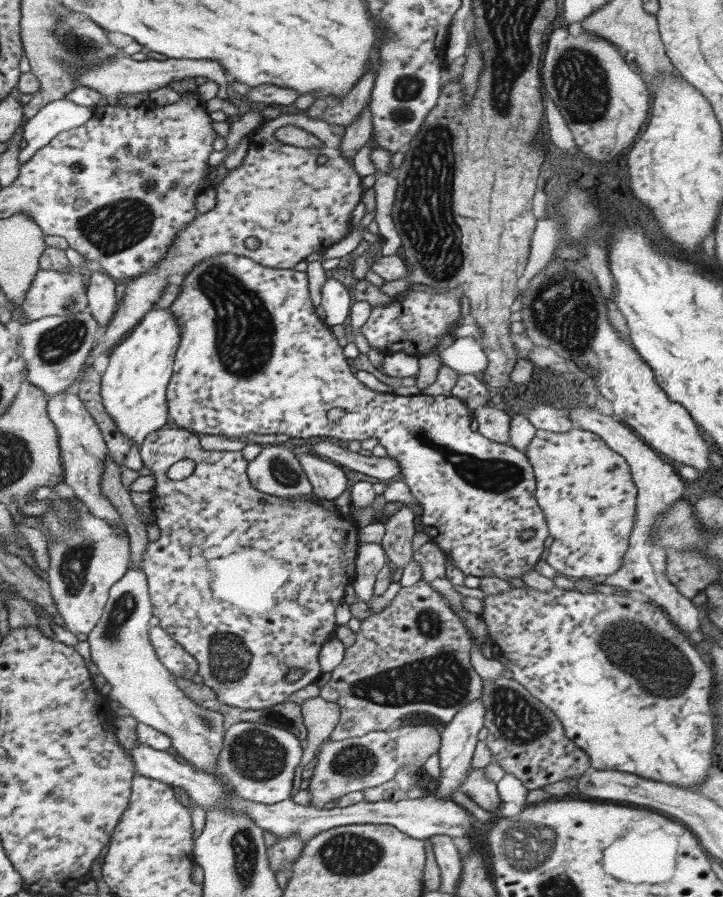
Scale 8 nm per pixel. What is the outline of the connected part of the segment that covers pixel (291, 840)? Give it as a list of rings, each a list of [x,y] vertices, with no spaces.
[[[297,834],[287,835],[286,838],[275,837],[274,844],[266,848],[267,865],[271,872],[289,873],[302,854],[304,842]]]

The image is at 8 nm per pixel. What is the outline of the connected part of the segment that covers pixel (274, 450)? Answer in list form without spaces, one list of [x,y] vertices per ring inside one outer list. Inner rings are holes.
[[[286,444],[261,446],[255,458],[246,462],[245,474],[251,488],[277,499],[295,499],[312,493],[297,457]]]

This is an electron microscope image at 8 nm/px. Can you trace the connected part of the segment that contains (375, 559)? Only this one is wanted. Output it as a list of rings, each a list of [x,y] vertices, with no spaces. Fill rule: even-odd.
[[[357,544],[354,560],[352,587],[355,592],[355,602],[367,603],[374,594],[375,576],[381,567],[387,563],[383,548],[377,544]]]

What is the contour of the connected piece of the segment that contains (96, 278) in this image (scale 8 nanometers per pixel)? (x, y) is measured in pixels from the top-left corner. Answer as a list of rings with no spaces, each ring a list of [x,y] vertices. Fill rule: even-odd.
[[[91,271],[85,284],[88,311],[97,324],[105,327],[117,309],[117,300],[113,293],[115,280],[109,275]]]

